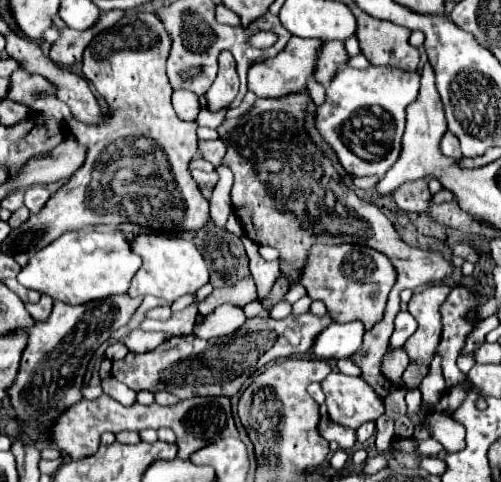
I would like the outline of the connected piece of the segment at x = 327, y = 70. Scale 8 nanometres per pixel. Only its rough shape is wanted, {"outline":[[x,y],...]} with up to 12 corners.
{"outline":[[342,41],[322,43],[314,79],[326,87],[348,61]]}

